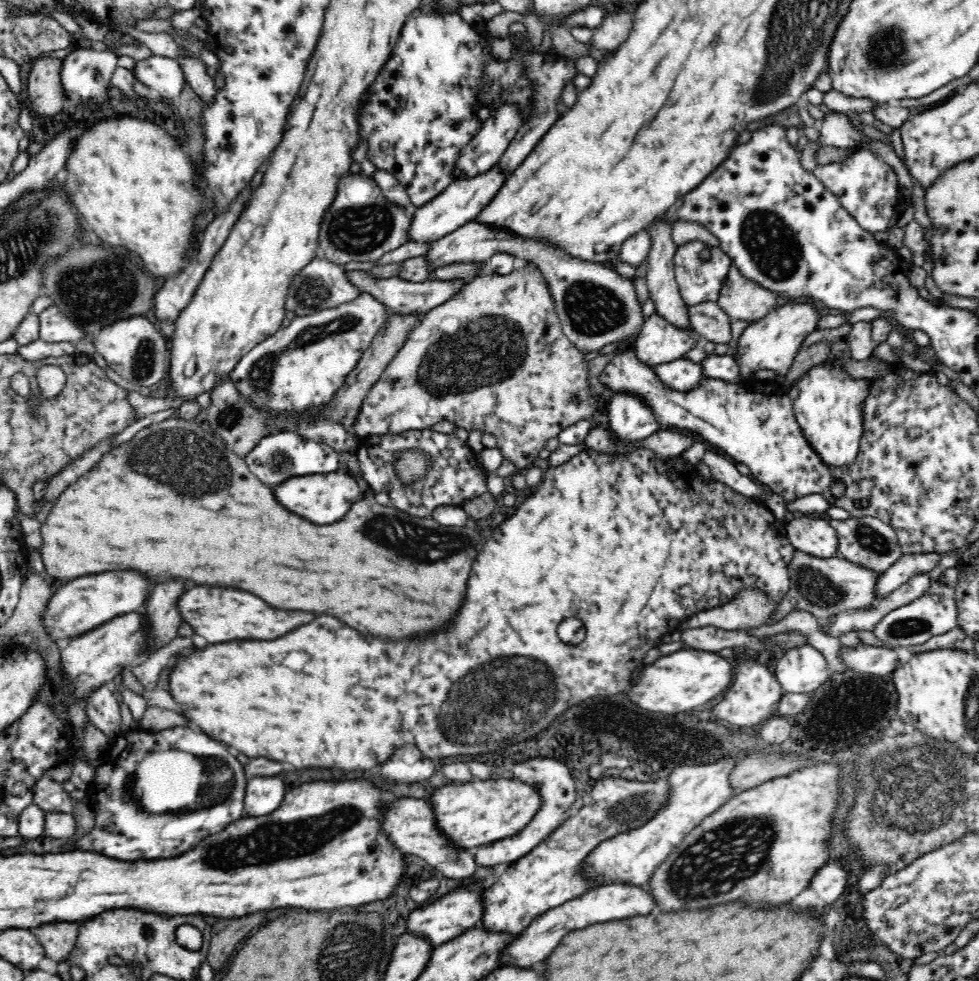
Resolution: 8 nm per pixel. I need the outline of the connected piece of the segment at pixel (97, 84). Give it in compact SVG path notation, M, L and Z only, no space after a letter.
M100 46L78 47L62 60L62 88L78 102L106 96L118 55Z

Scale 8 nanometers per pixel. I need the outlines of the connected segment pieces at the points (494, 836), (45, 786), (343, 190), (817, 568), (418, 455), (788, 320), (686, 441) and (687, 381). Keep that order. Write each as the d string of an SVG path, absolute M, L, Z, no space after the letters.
M503 777L487 780L476 778L468 783L444 785L427 800L432 801L435 816L446 838L454 845L473 851L480 845L518 834L530 824L542 806L538 787Z
M42 777L34 787L34 804L46 812L72 814L76 801L59 782Z
M357 173L342 176L335 202L329 208L321 225L319 254L333 264L345 266L349 262L368 262L378 260L386 252L396 250L411 240L413 210L399 206L384 196L382 189L371 176Z
M796 550L794 560L790 562L790 588L782 603L765 620L766 626L776 626L778 622L793 610L808 610L819 620L827 620L837 614L866 608L878 599L878 576L876 571L850 562L841 556L834 558L816 558Z
M418 448L398 451L393 461L393 474L396 474L396 479L406 486L416 485L425 480L432 468L434 468L433 456Z
M800 299L774 307L764 318L750 322L748 328L738 333L740 341L736 344L736 362L740 365L742 381L753 380L750 372L762 368L772 370L777 381L782 383L805 340L818 329L823 310L825 309L814 301Z
M668 427L660 429L648 438L638 441L638 446L648 447L658 457L668 458L669 456L680 456L688 452L694 446L694 440L688 432L682 433Z
M687 358L655 365L653 368L668 387L682 392L694 390L706 377L703 366Z

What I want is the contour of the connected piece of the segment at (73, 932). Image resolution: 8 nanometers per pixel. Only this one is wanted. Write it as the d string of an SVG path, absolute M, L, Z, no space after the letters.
M80 922L46 923L31 929L38 942L43 946L45 956L56 962L66 960L67 954L74 948Z

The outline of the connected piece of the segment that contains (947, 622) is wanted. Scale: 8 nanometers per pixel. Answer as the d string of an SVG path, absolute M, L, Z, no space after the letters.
M946 569L939 580L933 582L922 596L884 616L874 630L875 635L893 644L890 649L896 649L900 646L910 646L910 644L924 644L930 638L952 630L957 626L957 606L954 600L956 579L957 570Z

